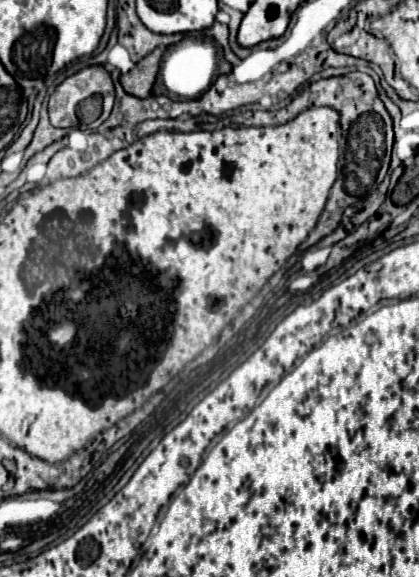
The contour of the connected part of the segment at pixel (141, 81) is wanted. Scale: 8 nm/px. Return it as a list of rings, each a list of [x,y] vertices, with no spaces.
[[[164,48],[152,50],[144,60],[140,60],[128,74],[120,76],[120,84],[126,94],[132,94],[136,98],[146,98],[152,90],[154,78],[158,74],[158,66],[162,60]]]

